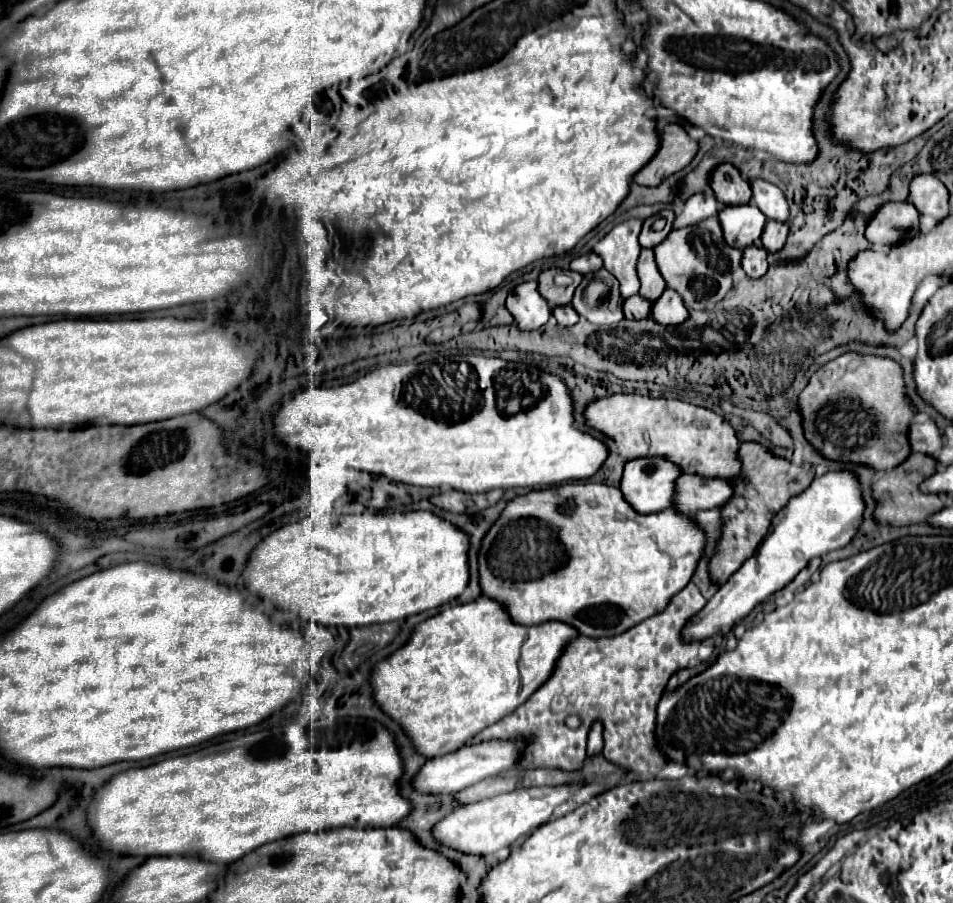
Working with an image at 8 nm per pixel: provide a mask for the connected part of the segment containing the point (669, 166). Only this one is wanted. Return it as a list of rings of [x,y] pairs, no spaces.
[[[683,124],[663,126],[661,142],[663,144],[657,158],[653,158],[653,162],[649,162],[649,166],[645,166],[645,170],[637,174],[637,184],[659,186],[671,174],[687,168],[699,150],[699,142],[685,132]]]

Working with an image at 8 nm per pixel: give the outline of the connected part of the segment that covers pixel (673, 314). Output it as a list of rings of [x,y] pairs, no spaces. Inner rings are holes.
[[[667,288],[663,292],[663,296],[653,304],[651,316],[663,326],[677,326],[677,324],[683,324],[689,318],[689,310],[681,302],[681,296],[673,294],[673,290]]]

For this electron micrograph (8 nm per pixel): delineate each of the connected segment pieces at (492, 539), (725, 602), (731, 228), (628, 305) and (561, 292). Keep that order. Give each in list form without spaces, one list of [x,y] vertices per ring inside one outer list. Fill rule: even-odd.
[[[577,482],[577,484],[567,484],[567,486],[549,488],[549,490],[541,490],[541,492],[529,492],[527,496],[519,496],[507,504],[507,508],[501,512],[497,524],[483,538],[481,580],[491,580],[491,594],[487,594],[487,596],[505,602],[505,606],[509,606],[509,614],[513,614],[515,622],[531,626],[531,624],[541,624],[545,620],[563,620],[563,622],[569,622],[573,628],[577,628],[583,636],[609,638],[609,636],[619,636],[619,634],[631,630],[633,626],[637,626],[639,622],[643,622],[645,618],[651,618],[651,616],[663,612],[667,608],[667,604],[671,602],[673,594],[681,592],[691,582],[691,578],[697,570],[697,564],[703,558],[705,544],[707,544],[707,538],[705,538],[705,532],[701,530],[699,522],[695,518],[681,514],[677,508],[641,514],[641,512],[633,510],[633,506],[625,500],[625,496],[621,494],[619,488],[595,484],[595,482],[583,482],[583,484]]]
[[[835,470],[817,476],[809,488],[793,496],[789,504],[773,518],[769,534],[761,542],[757,554],[749,558],[701,612],[689,618],[681,630],[683,642],[703,642],[717,634],[723,626],[733,626],[743,620],[755,606],[765,602],[775,592],[783,590],[815,556],[825,556],[831,550],[845,548],[863,524],[865,500],[861,496],[859,478],[853,470]]]
[[[725,206],[721,208],[719,222],[729,246],[745,250],[761,242],[767,218],[757,210],[757,206]]]
[[[635,294],[635,296],[631,296],[631,298],[625,300],[623,312],[625,312],[627,320],[649,318],[649,314],[651,314],[651,302],[647,298],[641,298],[639,294]]]
[[[549,268],[549,270],[545,270],[545,272],[541,272],[541,276],[539,276],[539,292],[541,292],[541,296],[551,304],[551,306],[565,306],[565,304],[569,304],[571,300],[573,300],[573,292],[575,292],[575,288],[579,286],[579,282],[583,280],[583,276],[581,274],[577,274],[577,272],[569,272],[567,270],[567,274],[575,280],[571,286],[555,286],[553,284],[553,276],[557,274],[559,270],[557,268]]]

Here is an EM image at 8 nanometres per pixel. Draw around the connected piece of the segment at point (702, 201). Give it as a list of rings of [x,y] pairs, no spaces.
[[[711,190],[707,192],[701,192],[701,194],[693,194],[685,206],[683,206],[683,212],[675,218],[673,222],[673,228],[679,230],[679,228],[685,228],[685,226],[693,226],[701,220],[707,220],[707,218],[713,218],[719,214],[719,202],[715,198],[715,194]]]

